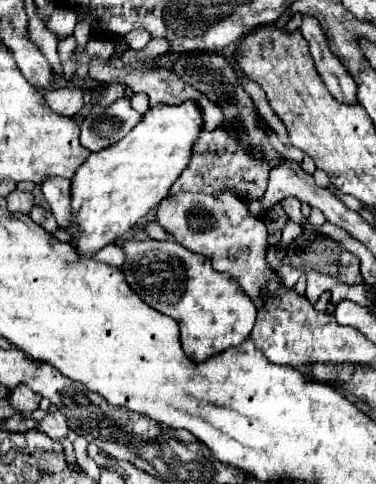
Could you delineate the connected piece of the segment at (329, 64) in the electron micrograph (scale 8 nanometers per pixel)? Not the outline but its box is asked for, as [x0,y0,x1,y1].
[301,16,359,104]

